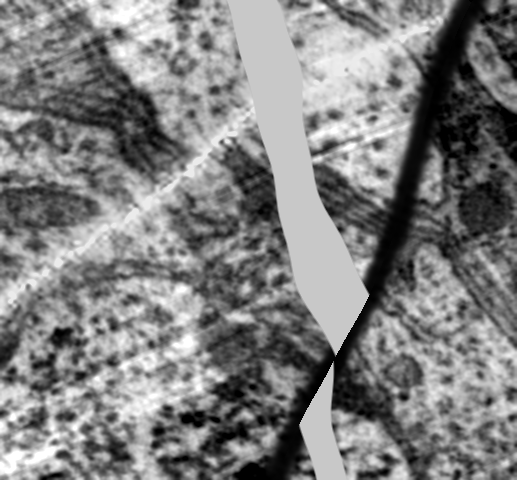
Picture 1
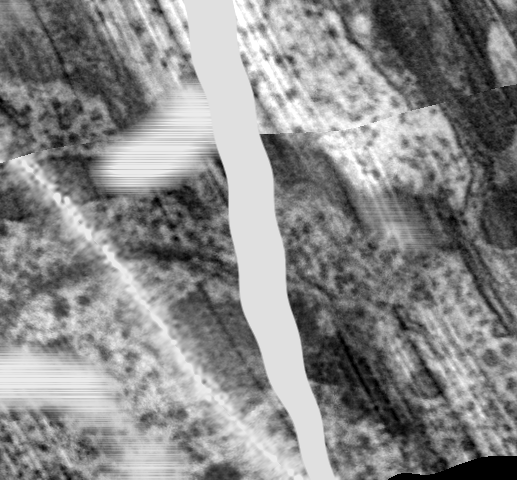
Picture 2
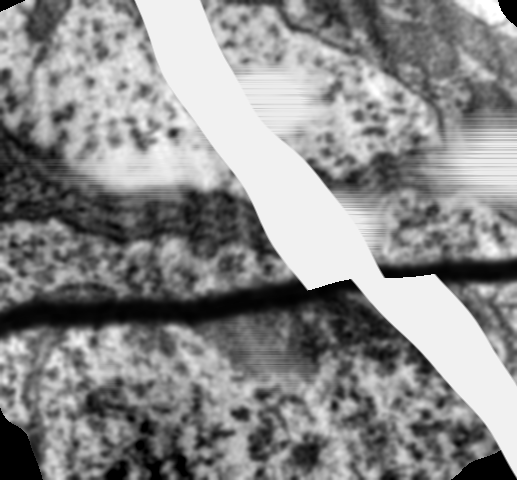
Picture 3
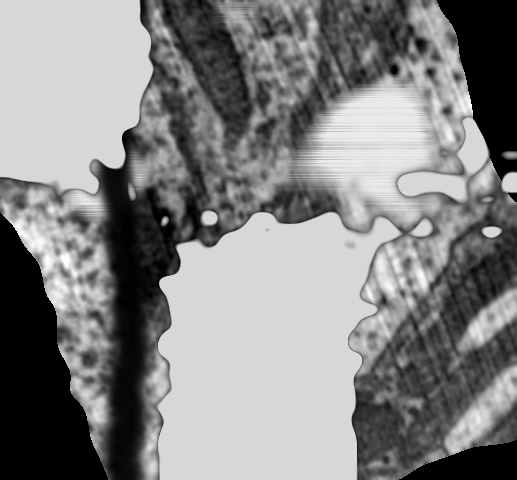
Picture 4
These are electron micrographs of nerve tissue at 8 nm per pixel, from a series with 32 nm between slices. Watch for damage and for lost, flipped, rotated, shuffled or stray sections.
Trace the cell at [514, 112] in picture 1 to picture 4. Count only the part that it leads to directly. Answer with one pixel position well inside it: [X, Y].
[490, 408]

